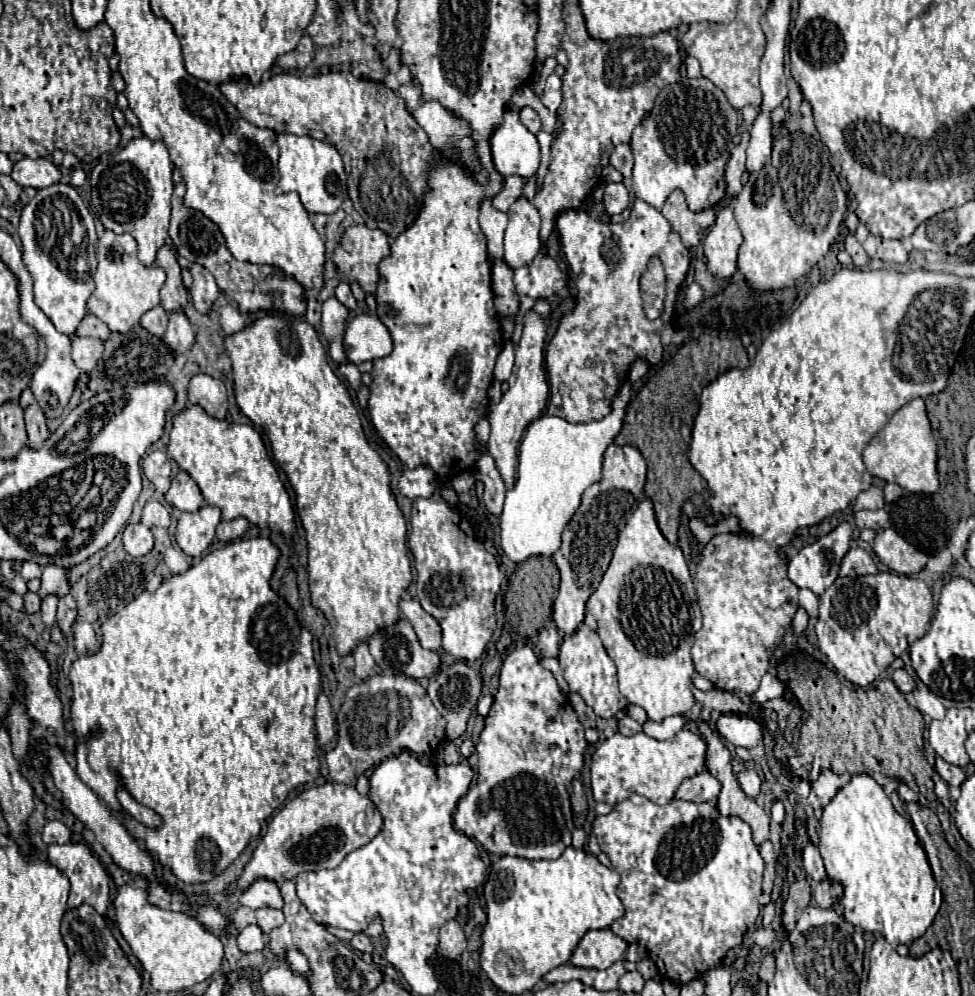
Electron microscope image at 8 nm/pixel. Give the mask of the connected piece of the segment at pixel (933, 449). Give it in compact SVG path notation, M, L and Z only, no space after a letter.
M915 398L903 408L899 408L893 418L885 424L883 430L869 442L863 452L863 462L869 474L885 480L895 482L907 492L923 492L933 494L939 488L939 474L937 474L937 444L931 434L931 424L925 412L923 398Z

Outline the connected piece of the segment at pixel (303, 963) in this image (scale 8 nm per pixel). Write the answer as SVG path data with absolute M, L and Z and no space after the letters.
M289 952L287 954L287 962L289 962L289 968L297 974L307 974L307 958L301 954L301 952Z

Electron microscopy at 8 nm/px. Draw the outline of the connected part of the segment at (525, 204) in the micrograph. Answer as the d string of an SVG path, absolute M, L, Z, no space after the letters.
M519 198L507 214L509 226L505 230L505 260L507 264L511 264L511 268L521 268L531 264L541 248L541 218L537 208L525 198Z

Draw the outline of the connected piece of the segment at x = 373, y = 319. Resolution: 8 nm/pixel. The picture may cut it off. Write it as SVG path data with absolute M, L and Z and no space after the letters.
M373 314L353 316L343 334L343 346L347 360L361 364L377 360L393 350L393 340L385 324Z

